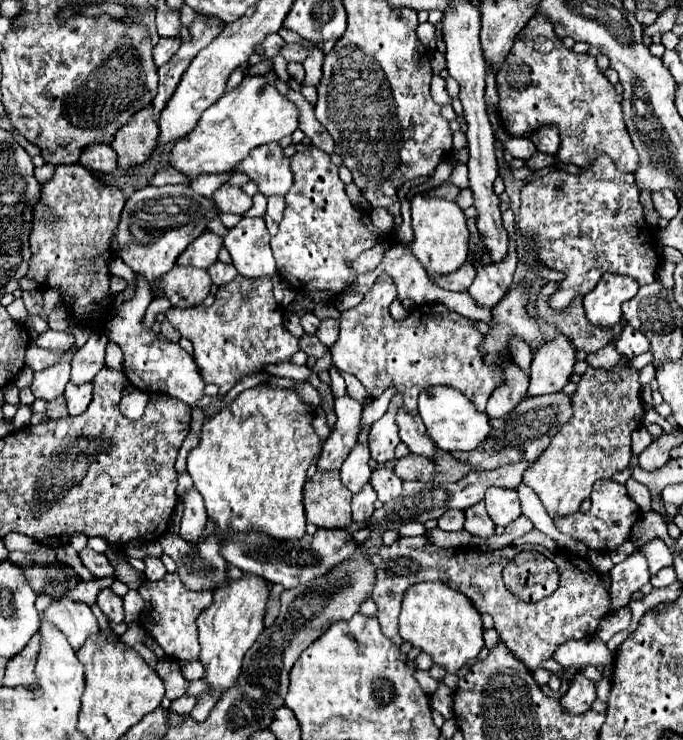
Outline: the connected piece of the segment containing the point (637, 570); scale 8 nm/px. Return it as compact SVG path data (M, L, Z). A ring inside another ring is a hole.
M635 550L631 556L627 556L625 562L611 568L611 610L619 610L621 606L627 606L631 594L639 590L643 584L649 582L649 564L647 558Z

